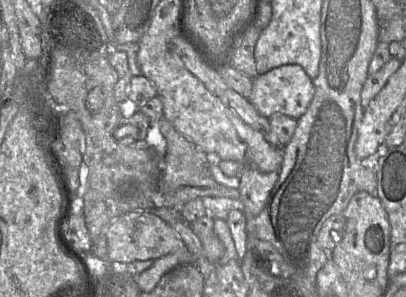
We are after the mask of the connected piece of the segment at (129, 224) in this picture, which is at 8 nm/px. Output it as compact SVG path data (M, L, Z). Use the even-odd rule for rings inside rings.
M133 211L114 219L107 229L108 261L126 265L135 261L157 260L187 249L174 229L152 211Z

